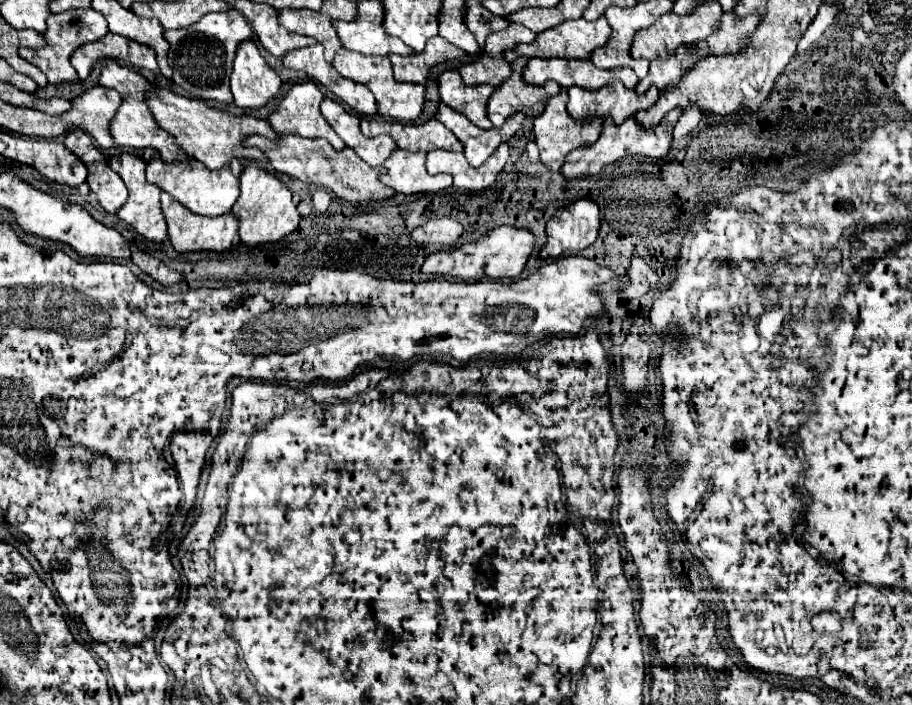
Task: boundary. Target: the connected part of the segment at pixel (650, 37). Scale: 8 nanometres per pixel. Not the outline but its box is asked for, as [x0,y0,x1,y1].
[632,1,724,61]

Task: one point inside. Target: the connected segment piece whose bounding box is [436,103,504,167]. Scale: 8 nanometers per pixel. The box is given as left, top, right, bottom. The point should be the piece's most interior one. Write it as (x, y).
(478, 144)

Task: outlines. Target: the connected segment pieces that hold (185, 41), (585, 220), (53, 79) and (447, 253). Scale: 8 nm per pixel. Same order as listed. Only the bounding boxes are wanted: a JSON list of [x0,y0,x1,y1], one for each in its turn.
[[166,9,254,103],[540,199,600,259],[20,9,108,85],[422,227,534,280]]

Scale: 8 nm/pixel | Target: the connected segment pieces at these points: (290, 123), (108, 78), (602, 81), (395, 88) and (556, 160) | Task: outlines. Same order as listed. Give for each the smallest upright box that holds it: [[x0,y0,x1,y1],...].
[[268,83,346,151],[100,61,186,163],[524,57,638,91],[332,49,426,121],[534,89,602,171]]

